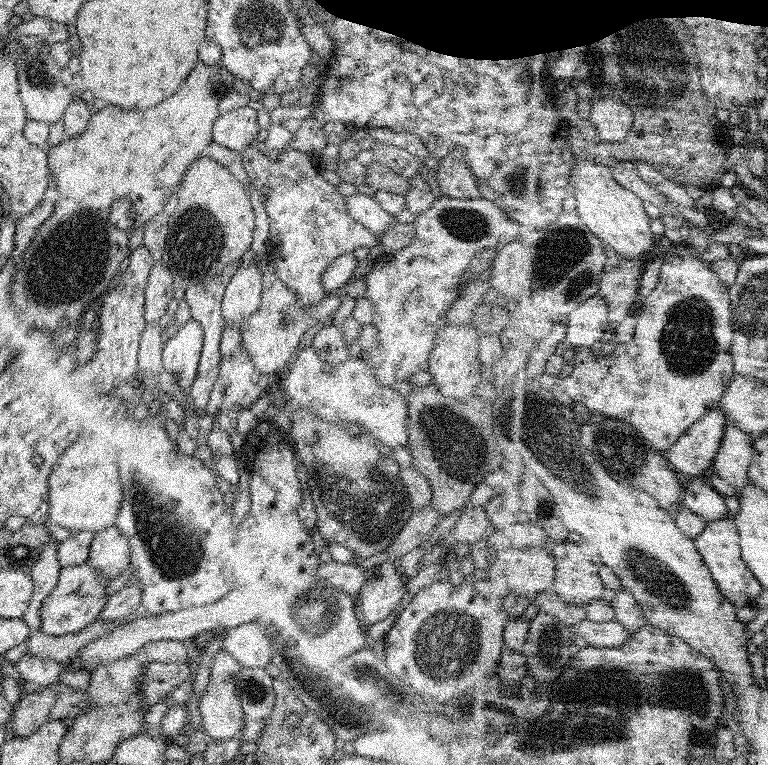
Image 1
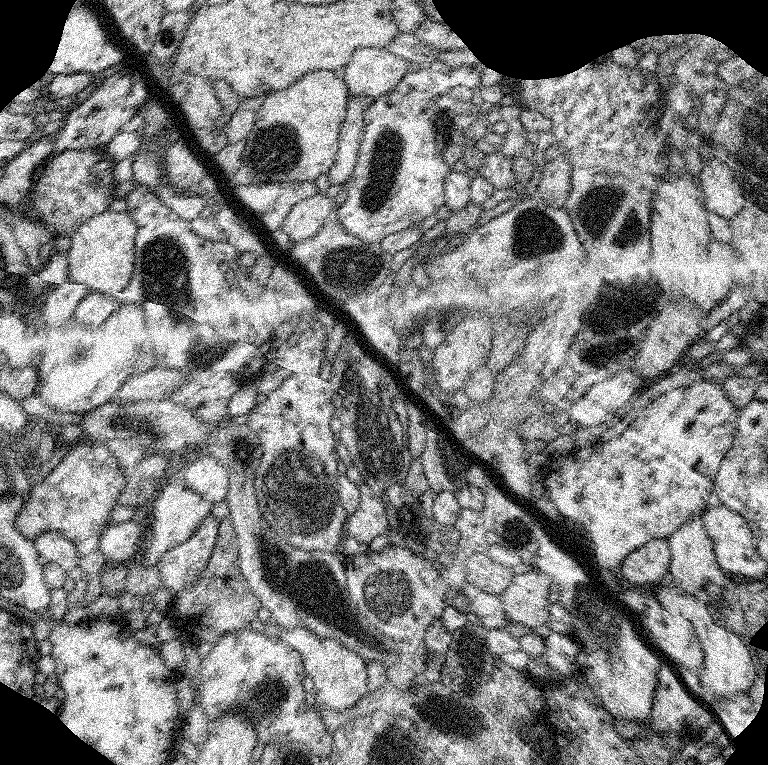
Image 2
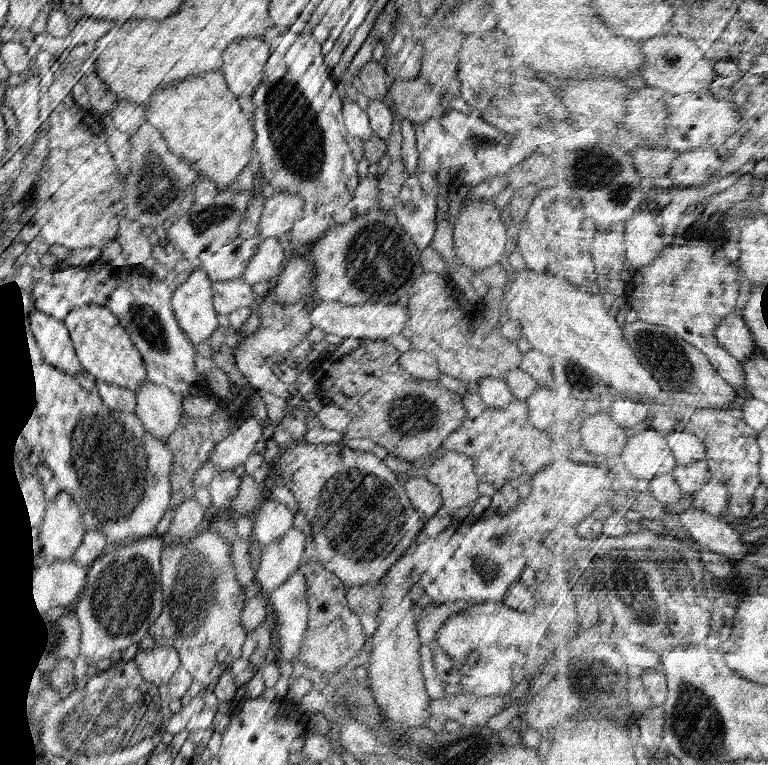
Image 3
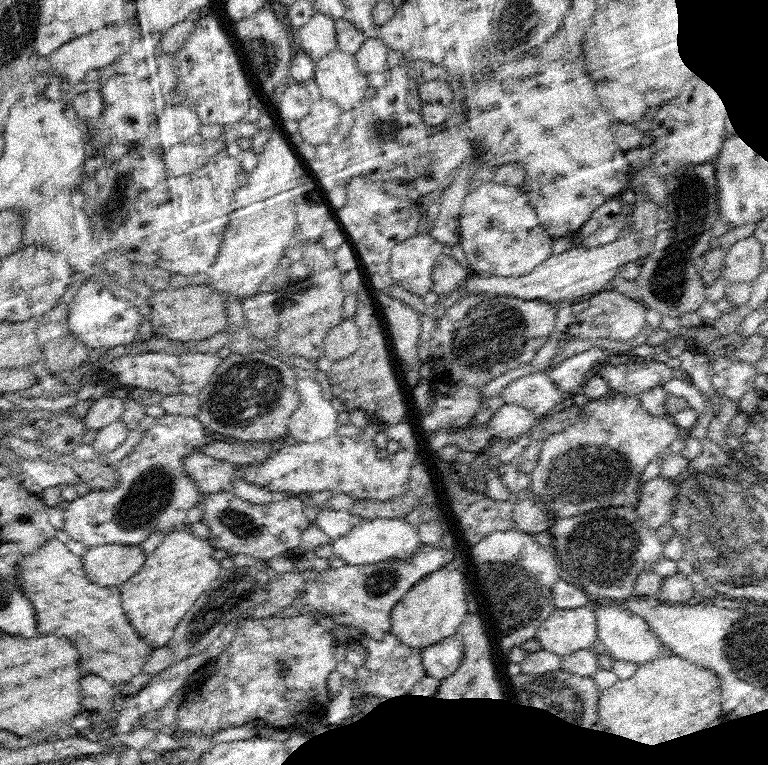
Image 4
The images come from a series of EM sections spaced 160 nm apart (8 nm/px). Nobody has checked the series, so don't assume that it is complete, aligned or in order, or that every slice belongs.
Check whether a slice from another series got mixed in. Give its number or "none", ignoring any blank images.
none

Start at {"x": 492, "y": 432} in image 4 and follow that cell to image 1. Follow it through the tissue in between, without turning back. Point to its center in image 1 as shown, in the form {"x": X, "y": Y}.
{"x": 245, "y": 641}

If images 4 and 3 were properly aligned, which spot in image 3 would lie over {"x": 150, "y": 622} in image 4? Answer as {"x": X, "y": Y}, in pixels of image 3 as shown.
{"x": 161, "y": 90}

